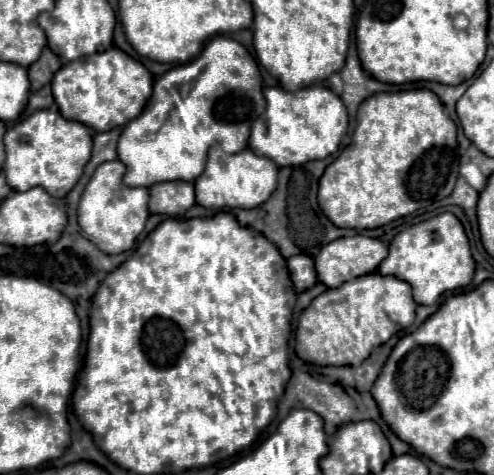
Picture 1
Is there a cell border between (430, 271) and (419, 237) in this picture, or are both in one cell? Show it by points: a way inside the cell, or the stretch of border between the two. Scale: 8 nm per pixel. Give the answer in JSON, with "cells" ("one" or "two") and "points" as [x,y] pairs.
{"cells":"one","points":[[429,266],[419,251]]}

